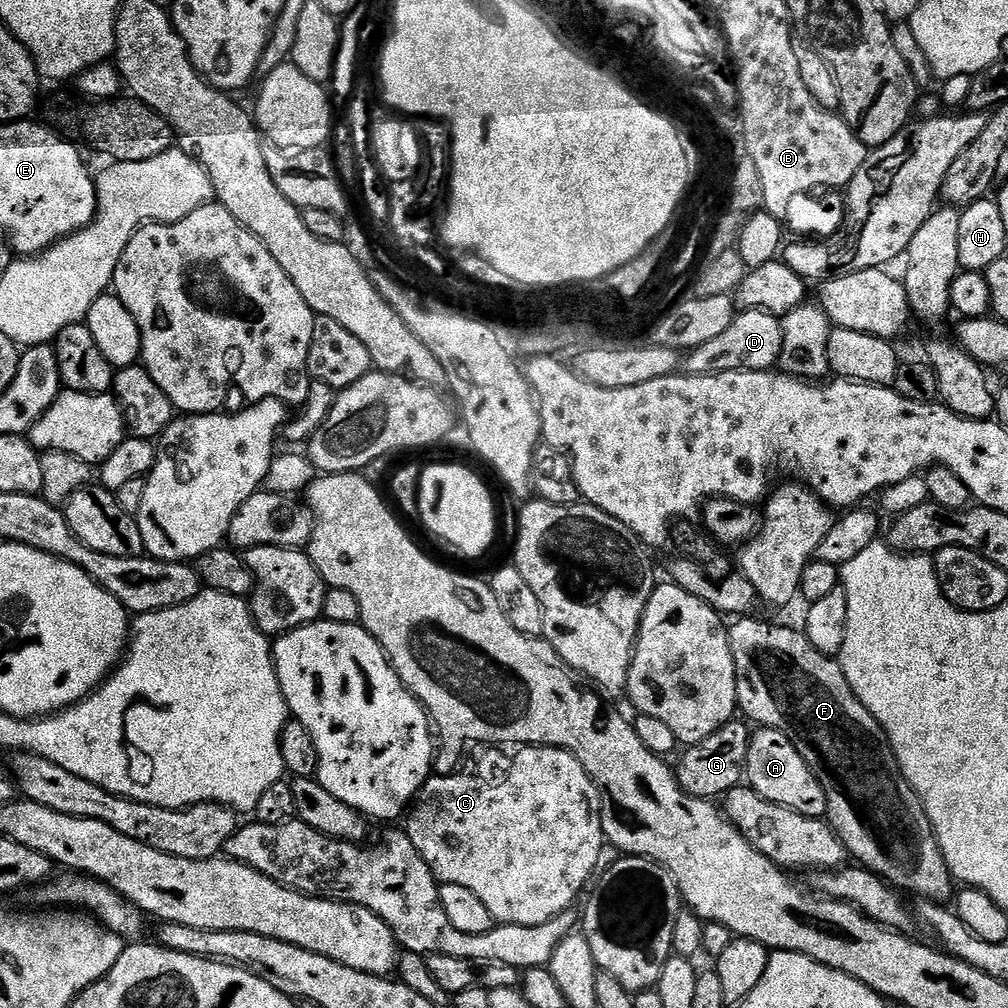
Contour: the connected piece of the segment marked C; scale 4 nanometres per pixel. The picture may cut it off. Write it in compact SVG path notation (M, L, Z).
M520 746L513 751L516 752L513 756L507 756L504 753L507 751L504 750L484 750L481 752L484 753L469 768L461 767L450 776L433 774L428 777L424 788L420 791L419 803L411 809L411 812L413 811L412 817L410 817L411 812L407 817L409 820L406 831L410 842L414 842L414 850L418 850L418 854L422 854L426 866L430 866L430 870L440 884L466 886L466 890L470 890L470 894L474 894L482 901L482 906L486 906L486 910L490 910L493 921L500 924L517 924L518 926L538 926L542 922L550 922L550 918L567 912L573 907L572 903L575 902L576 895L584 887L586 887L585 889L589 887L590 881L597 875L598 869L601 867L600 855L603 854L604 848L606 849L605 817L600 816L602 793L586 774L582 762L578 762L578 758L574 758L569 752L561 748Z

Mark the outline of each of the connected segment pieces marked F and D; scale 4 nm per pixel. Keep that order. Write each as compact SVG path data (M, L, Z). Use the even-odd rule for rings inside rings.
M737 619L736 625L728 628L730 650L734 654L739 711L745 712L743 715L753 725L773 728L790 738L798 754L802 754L818 778L822 790L826 790L826 819L857 865L876 873L901 893L909 892L920 900L951 901L954 896L952 871L946 866L946 858L930 826L930 818L926 818L926 810L918 794L910 782L906 782L896 755L892 753L892 747L874 714L870 714L870 710L866 710L854 694L839 659L819 652L803 631L796 629L795 632L792 628L779 628L776 624L763 624L752 619Z
M756 308L741 311L722 334L711 342L691 349L683 357L682 368L689 376L709 376L727 372L763 372L777 367L782 348L781 317Z

